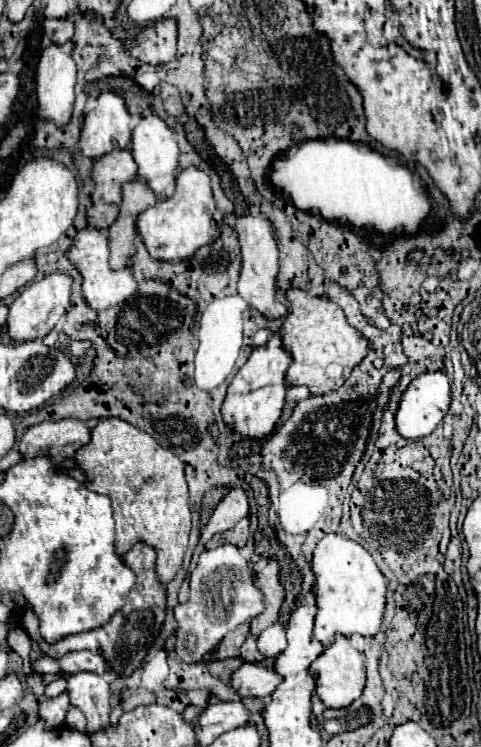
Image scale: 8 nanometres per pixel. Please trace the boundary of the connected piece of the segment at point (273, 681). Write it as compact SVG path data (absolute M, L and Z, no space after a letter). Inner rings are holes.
M243 663L231 677L231 687L243 697L269 697L283 677L269 663Z

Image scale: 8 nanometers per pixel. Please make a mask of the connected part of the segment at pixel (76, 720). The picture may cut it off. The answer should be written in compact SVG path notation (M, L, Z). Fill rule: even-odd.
M71 707L71 711L67 713L67 719L65 719L65 725L75 727L77 731L85 731L87 729L87 719L77 707Z

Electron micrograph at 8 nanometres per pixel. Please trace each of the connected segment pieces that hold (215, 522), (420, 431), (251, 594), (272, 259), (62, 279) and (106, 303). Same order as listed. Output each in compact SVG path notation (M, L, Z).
M231 489L225 499L215 507L213 515L209 517L207 525L201 529L201 541L193 553L193 561L191 567L195 567L199 553L203 551L203 545L215 535L215 533L223 533L231 527L235 527L243 517L249 515L249 501L247 501L247 493L243 489Z
M433 371L433 373L423 373L417 379L411 381L407 391L403 393L403 401L399 405L399 413L395 417L395 425L401 437L405 439L419 439L427 437L447 415L451 405L451 385L449 377L445 371Z
M221 545L203 551L191 573L189 601L175 607L175 619L179 623L175 655L185 663L199 663L201 657L213 651L231 629L257 617L263 609L265 595L257 587L257 577L251 573L249 559L241 555L239 547Z
M241 215L241 217L229 217L227 219L231 227L239 233L239 243L241 243L241 253L243 253L243 269L241 277L237 283L239 295L259 313L267 315L269 319L285 317L287 307L277 301L277 275L279 275L279 241L275 235L273 223L263 217L263 215Z
M59 271L43 277L41 281L35 281L33 285L27 285L25 291L9 307L7 331L11 339L17 343L31 341L31 339L43 339L57 325L57 321L67 313L69 299L71 299L71 287L73 287L73 277L59 273Z
M85 227L83 231L79 231L73 239L71 251L67 251L67 257L75 263L75 267L79 267L79 271L83 275L83 297L87 299L89 307L93 307L93 309L115 307L115 305L127 301L137 291L137 281L129 267L119 269L119 271L109 267L109 253L111 253L111 249L109 249L107 233L103 229L95 229L95 227Z

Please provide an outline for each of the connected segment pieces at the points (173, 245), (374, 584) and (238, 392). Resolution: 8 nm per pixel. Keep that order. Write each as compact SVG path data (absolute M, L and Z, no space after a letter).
M187 167L177 175L175 193L139 215L139 235L143 237L145 247L151 251L151 255L155 255L155 259L181 261L191 257L199 247L219 237L213 213L215 197L211 191L211 177L197 167Z
M329 533L313 551L313 573L317 587L317 617L315 617L315 639L323 645L331 645L335 635L377 635L383 625L387 577L379 571L371 553L351 541L347 535Z
M273 333L265 345L255 347L247 363L237 371L235 379L227 389L227 397L221 407L221 413L225 423L233 431L239 431L243 437L261 439L269 435L277 419L281 417L281 409L285 405L285 393L289 389L285 381L285 373L293 363L291 353L283 349L281 339L283 339L281 333Z

